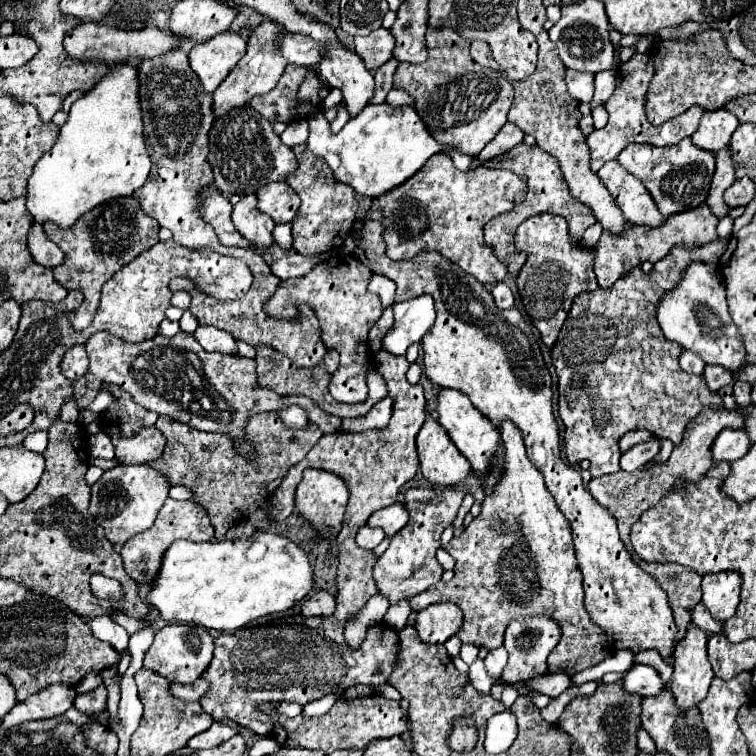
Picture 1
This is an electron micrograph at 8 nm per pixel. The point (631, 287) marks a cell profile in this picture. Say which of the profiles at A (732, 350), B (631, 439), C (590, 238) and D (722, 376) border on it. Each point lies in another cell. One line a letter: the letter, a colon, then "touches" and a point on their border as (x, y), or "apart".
A: touches (670, 288)
B: touches (631, 431)
C: apart
D: touches (708, 386)

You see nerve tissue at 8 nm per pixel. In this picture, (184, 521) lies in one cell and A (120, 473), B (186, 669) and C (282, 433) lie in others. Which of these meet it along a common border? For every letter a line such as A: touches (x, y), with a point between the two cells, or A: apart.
A: touches (145, 529)
B: apart
C: touches (207, 514)

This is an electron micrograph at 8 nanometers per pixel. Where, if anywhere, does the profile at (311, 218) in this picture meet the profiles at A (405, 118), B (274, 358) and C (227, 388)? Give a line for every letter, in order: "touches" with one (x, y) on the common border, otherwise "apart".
A: touches (328, 167)
B: apart
C: apart

